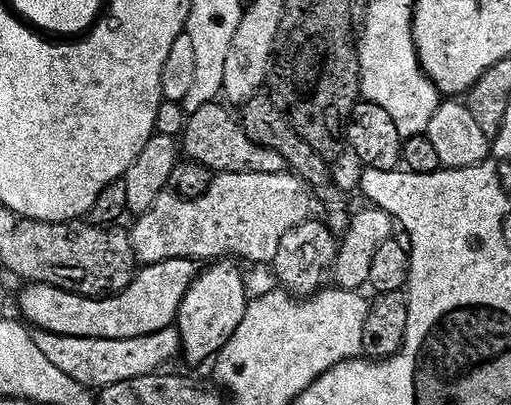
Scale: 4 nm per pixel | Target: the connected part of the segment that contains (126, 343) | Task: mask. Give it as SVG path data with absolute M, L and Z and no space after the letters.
M177 326L164 329L160 333L152 333L148 337L132 337L131 339L93 339L92 337L64 337L56 333L48 333L37 329L31 330L32 341L36 341L36 349L57 365L68 377L75 378L82 385L101 389L108 385L117 385L120 381L132 381L132 377L144 377L161 372L165 363L179 358L182 350L182 339L178 335Z

